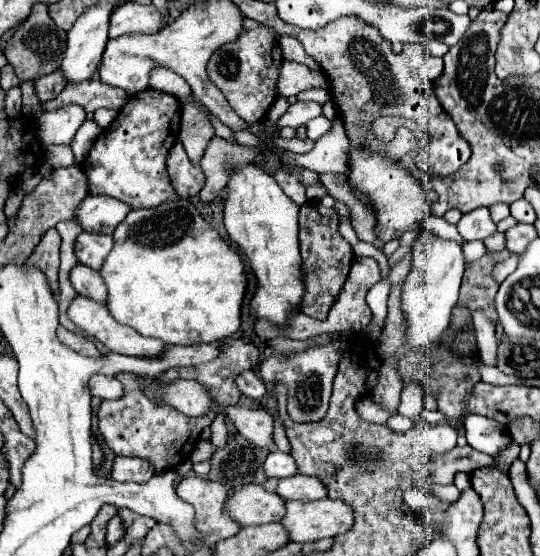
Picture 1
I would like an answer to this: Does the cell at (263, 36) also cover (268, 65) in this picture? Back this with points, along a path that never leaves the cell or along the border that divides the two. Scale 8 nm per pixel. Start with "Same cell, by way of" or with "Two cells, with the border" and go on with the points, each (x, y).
Same cell, by way of (267, 51)

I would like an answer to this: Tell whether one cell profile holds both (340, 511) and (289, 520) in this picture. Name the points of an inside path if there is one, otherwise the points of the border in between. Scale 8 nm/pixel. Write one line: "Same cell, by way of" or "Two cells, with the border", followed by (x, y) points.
Same cell, by way of (321, 508)

